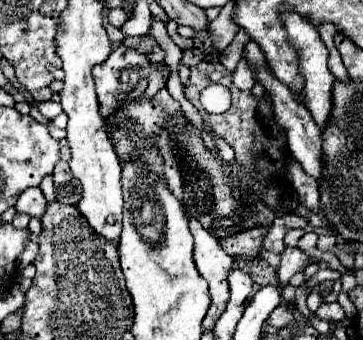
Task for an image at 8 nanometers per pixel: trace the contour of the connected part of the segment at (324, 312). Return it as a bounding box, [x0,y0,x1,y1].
[316,303,344,323]

